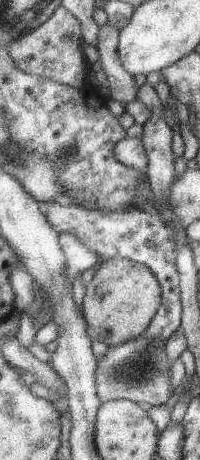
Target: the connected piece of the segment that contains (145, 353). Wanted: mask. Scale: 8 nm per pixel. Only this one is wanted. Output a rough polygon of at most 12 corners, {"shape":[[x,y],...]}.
{"shape":[[145,335],[97,363],[102,403],[165,405],[172,361]]}

